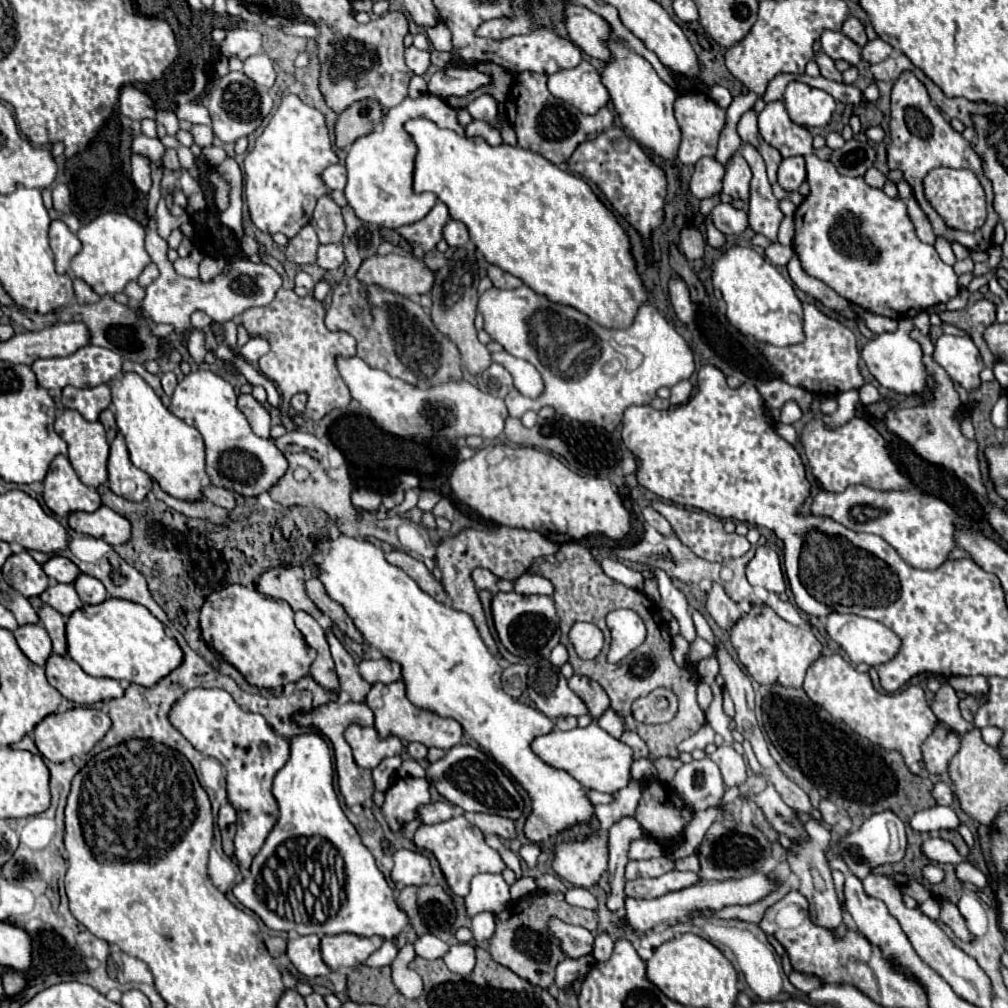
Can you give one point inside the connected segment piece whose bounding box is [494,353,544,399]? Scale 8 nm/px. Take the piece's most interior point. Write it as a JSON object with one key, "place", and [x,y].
{"place":[525,375]}

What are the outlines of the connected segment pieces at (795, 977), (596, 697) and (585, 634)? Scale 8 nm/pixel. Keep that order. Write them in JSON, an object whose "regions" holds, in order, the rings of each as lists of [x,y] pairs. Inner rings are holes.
{"regions":[[[[792,971],[792,973],[788,975],[788,979],[790,979],[790,983],[792,983],[796,989],[800,989],[802,993],[810,993],[812,989],[816,989],[816,987],[822,985],[818,977],[808,977],[808,975],[802,975],[802,973],[796,973],[796,971]]],[[[572,675],[568,679],[568,687],[588,705],[588,711],[594,719],[598,719],[610,707],[610,699],[602,691],[602,687],[582,675]]],[[[578,622],[569,632],[569,640],[580,659],[595,659],[603,647],[604,635],[594,624]]]]}

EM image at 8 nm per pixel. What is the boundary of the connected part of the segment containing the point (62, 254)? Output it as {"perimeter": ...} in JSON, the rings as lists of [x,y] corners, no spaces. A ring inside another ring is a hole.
{"perimeter":[[[54,219],[48,229],[48,239],[56,257],[56,271],[66,273],[66,269],[70,267],[70,259],[80,251],[78,237],[68,229],[64,221]]]}

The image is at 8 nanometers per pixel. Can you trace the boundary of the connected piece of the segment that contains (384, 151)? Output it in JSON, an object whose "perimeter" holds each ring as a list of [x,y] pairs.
{"perimeter":[[[424,93],[418,99],[404,97],[404,101],[392,107],[382,125],[370,131],[368,135],[356,139],[348,149],[346,169],[348,169],[348,185],[344,189],[348,205],[356,211],[356,217],[374,225],[382,225],[388,229],[398,229],[402,225],[410,225],[426,217],[426,213],[434,207],[438,197],[434,193],[416,193],[412,189],[414,161],[416,161],[416,143],[406,133],[404,123],[410,119],[430,119],[442,129],[452,129],[458,135],[464,135],[464,125],[458,123],[458,113],[452,109],[442,97]]]}

